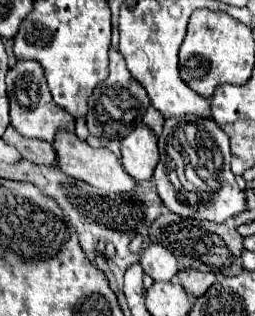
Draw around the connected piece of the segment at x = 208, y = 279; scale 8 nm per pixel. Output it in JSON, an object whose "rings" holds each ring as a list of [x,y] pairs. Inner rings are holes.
{"rings":[[[182,269],[178,271],[178,281],[192,297],[200,297],[216,281],[216,277],[214,273],[202,273],[198,269]]]}

